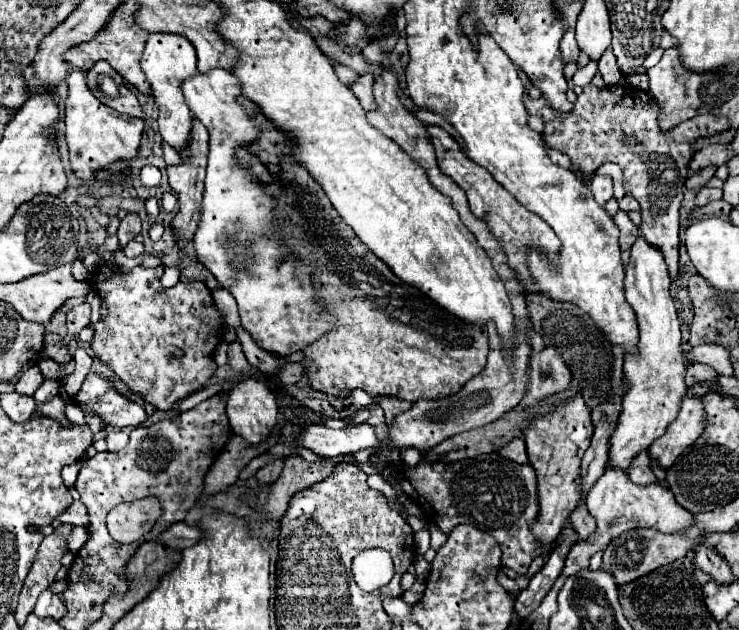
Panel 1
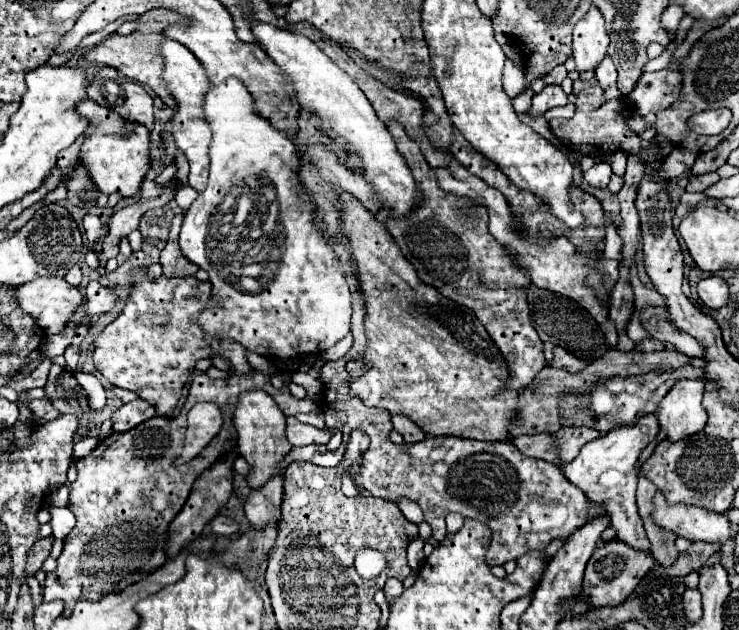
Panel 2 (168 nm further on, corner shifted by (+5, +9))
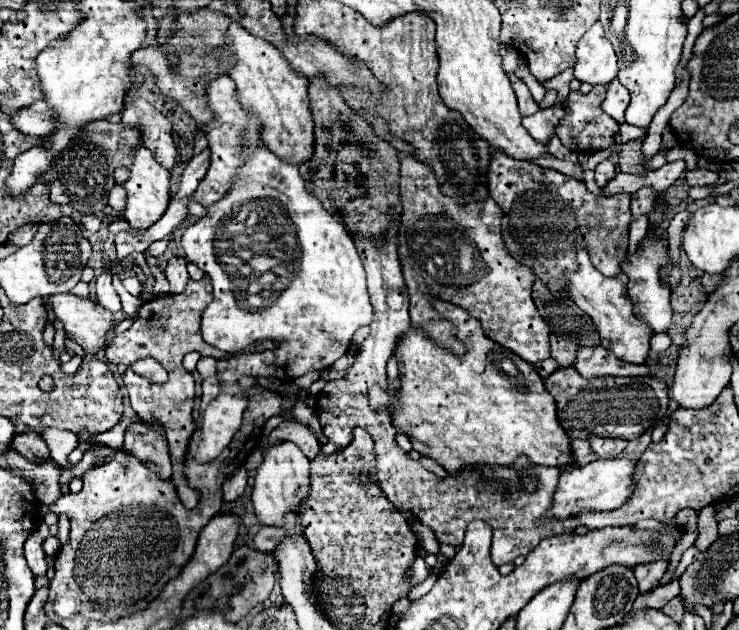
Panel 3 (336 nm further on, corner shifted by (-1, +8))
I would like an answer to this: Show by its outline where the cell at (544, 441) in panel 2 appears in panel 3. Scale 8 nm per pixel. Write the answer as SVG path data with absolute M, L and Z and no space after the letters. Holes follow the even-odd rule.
M574 439L574 441L572 441L572 455L574 455L574 459L576 459L578 465L588 465L588 463L592 463L592 461L598 459L598 457L592 453L588 441L582 441L582 439Z

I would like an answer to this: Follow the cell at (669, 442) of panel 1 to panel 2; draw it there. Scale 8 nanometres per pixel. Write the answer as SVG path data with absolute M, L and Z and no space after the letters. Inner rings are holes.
M680 380L660 402L656 414L670 442L704 430L708 416L702 408L702 394L702 380Z

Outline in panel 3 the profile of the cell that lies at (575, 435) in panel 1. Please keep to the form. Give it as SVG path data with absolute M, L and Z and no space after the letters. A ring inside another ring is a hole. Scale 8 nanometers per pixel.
M592 435L590 437L590 445L592 445L592 449L594 449L594 453L598 457L610 459L610 457L620 455L628 447L628 441L626 439L608 439L608 437L596 437L596 435Z

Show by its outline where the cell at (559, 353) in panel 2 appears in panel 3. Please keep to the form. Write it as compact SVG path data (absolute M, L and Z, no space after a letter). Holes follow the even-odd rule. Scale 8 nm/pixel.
M582 347L578 351L578 359L574 363L574 369L580 371L580 375L586 379L606 377L606 375L618 375L618 377L652 375L648 365L624 363L614 353L606 351L604 347Z

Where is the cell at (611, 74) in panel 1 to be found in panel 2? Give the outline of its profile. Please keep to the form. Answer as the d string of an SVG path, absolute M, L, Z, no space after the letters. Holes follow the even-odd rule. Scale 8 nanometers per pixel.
M606 56L602 60L602 64L596 68L596 78L600 82L600 86L604 88L604 96L606 98L620 98L622 94L616 88L616 68L610 56Z

